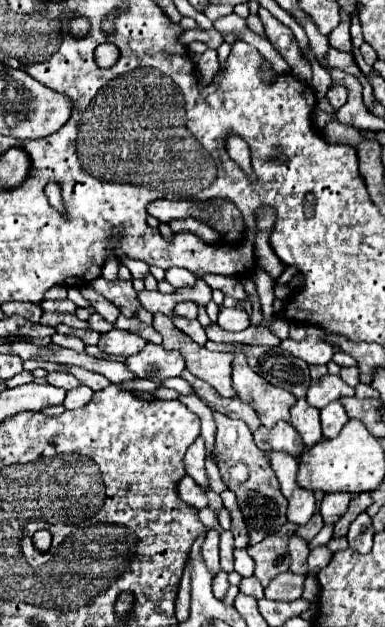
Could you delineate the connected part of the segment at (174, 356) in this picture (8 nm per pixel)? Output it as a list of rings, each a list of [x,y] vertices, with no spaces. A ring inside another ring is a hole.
[[[146,343],[146,347],[126,359],[126,367],[140,379],[148,377],[162,383],[168,377],[178,377],[184,369],[184,359],[178,351],[166,351],[162,345]]]

